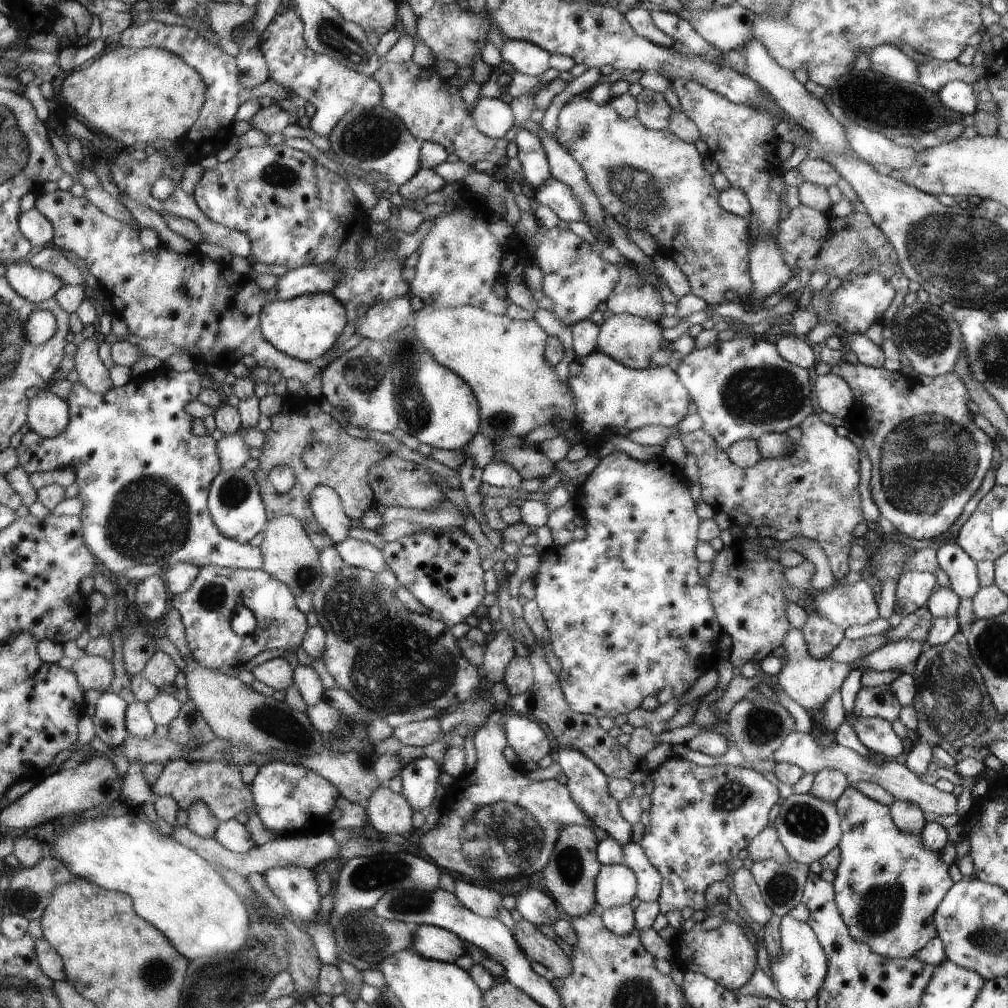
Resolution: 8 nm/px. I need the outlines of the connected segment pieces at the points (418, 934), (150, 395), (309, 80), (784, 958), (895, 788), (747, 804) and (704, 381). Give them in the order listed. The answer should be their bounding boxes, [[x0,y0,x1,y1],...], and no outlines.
[[409,924,468,964],[18,363,264,576],[261,10,384,137],[768,915,828,1001],[770,732,957,816],[640,756,780,915],[676,333,810,451]]

